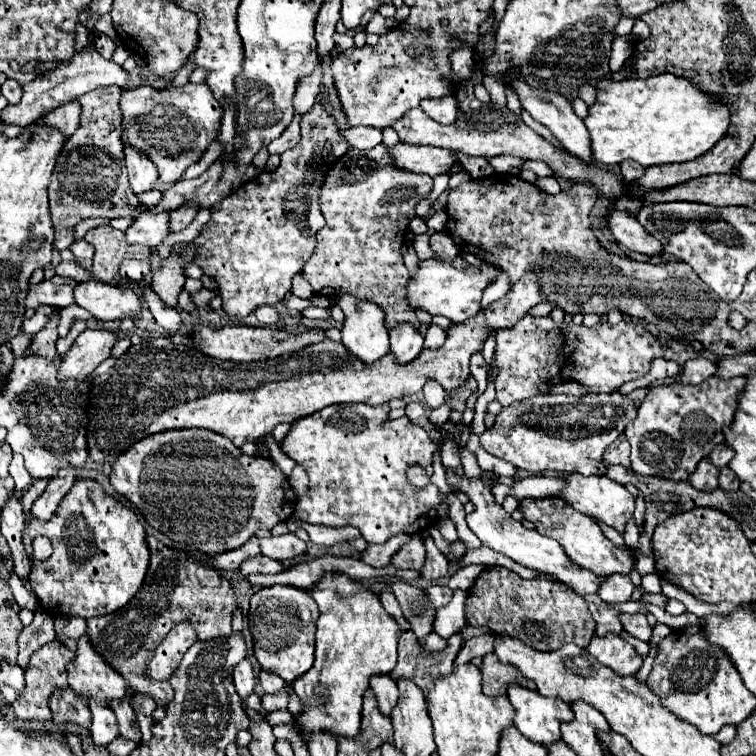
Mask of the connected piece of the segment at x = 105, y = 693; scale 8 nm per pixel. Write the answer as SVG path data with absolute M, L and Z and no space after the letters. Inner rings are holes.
M83 636L77 644L79 648L75 660L67 668L69 686L73 688L73 692L79 698L95 700L97 704L103 704L107 708L111 708L113 700L125 700L127 688L121 674L111 670L111 666L107 666L107 662L103 662L99 654L91 650L87 636Z

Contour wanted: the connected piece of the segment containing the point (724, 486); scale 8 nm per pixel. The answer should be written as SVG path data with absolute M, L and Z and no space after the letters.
M725 466L719 472L719 488L725 492L737 492L739 490L739 480L735 478L735 474Z

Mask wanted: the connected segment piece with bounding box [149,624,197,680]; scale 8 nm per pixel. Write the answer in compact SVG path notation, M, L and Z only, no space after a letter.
M189 624L175 626L165 640L157 646L153 660L149 662L149 676L153 680L169 680L179 666L183 654L189 646L197 642L197 634Z

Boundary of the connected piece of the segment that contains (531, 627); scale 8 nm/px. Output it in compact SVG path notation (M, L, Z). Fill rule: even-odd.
M487 566L479 574L467 592L465 616L471 626L491 626L491 630L521 638L527 646L543 652L557 650L569 642L587 648L595 634L595 620L579 594L569 588L563 590L543 576L523 580L501 566Z

